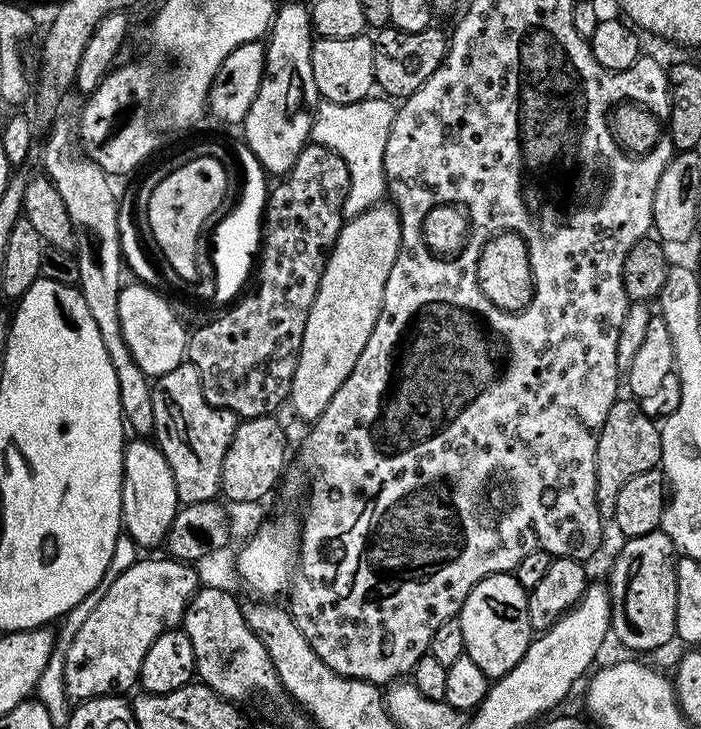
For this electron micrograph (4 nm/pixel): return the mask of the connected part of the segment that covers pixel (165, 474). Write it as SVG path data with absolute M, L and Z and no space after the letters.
M129 439L124 445L124 481L120 507L120 519L126 536L144 548L163 545L168 539L168 531L179 507L181 502L176 493L174 474L162 450L151 439Z

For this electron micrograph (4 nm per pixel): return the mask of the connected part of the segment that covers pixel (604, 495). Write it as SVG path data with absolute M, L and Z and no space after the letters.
M617 398L606 414L606 422L598 434L596 451L596 501L601 517L611 518L614 506L618 503L618 494L630 478L646 474L646 470L660 468L662 458L662 438L660 424L652 421L640 409L641 401L636 398Z

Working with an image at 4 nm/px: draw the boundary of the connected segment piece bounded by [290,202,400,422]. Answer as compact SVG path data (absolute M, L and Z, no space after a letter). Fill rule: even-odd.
M381 202L341 228L324 267L318 294L306 318L298 366L294 370L290 405L307 422L315 422L326 410L330 398L346 382L354 362L366 350L374 322L382 310L386 278L400 249L400 215L391 203Z

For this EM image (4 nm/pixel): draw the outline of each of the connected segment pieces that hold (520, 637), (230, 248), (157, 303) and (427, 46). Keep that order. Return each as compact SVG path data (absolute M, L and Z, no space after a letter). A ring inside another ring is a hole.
M507 572L482 578L460 607L458 619L462 626L465 653L474 658L482 674L490 678L499 678L514 670L534 639L528 613L528 592L517 582L515 575Z
M248 158L244 164L244 184L242 196L236 208L228 218L218 226L219 234L211 237L211 254L214 264L215 292L213 301L231 303L240 293L247 276L253 269L259 246L262 242L263 211L267 205L268 180L264 168L255 158Z
M143 282L131 283L125 283L121 287L118 318L122 322L130 354L134 354L134 362L138 362L138 366L148 377L155 378L174 370L174 366L185 363L189 333L184 332L175 310L155 292L155 287Z
M391 26L379 29L375 33L372 45L374 46L374 78L375 87L381 88L383 95L388 98L403 98L414 94L438 70L438 66L444 61L450 43L446 32L439 26L433 26L426 30L407 32Z

